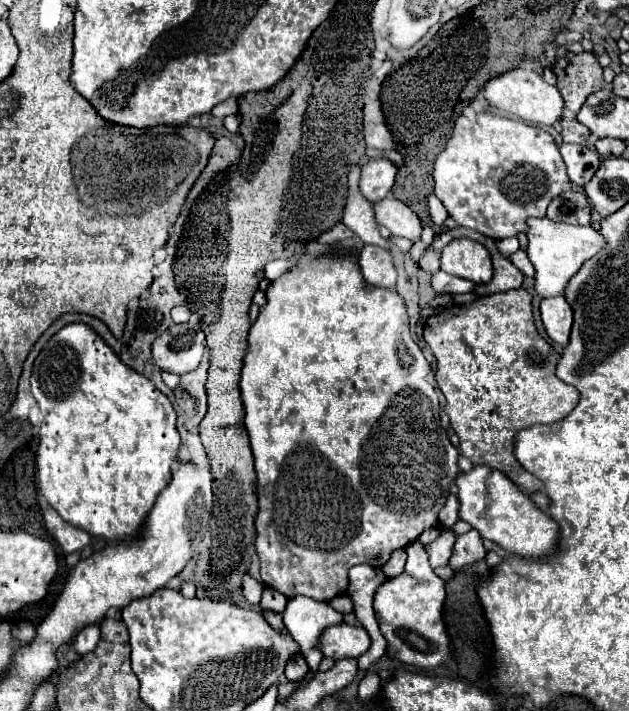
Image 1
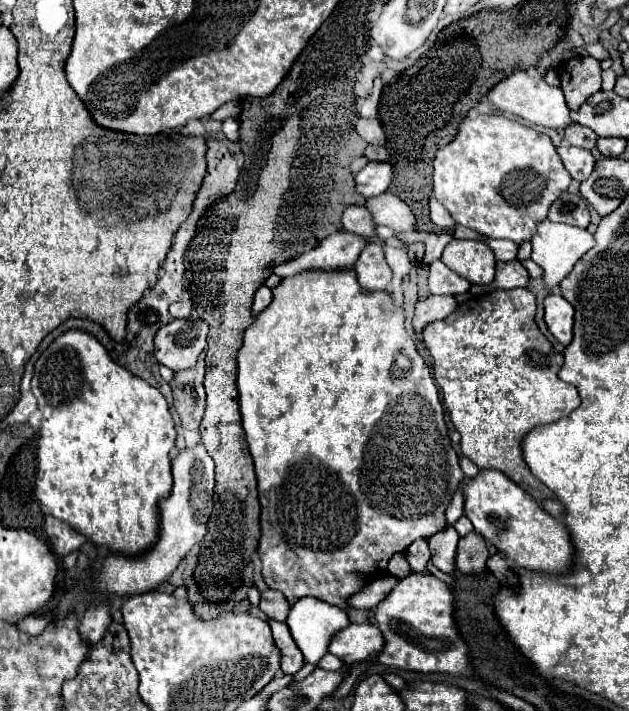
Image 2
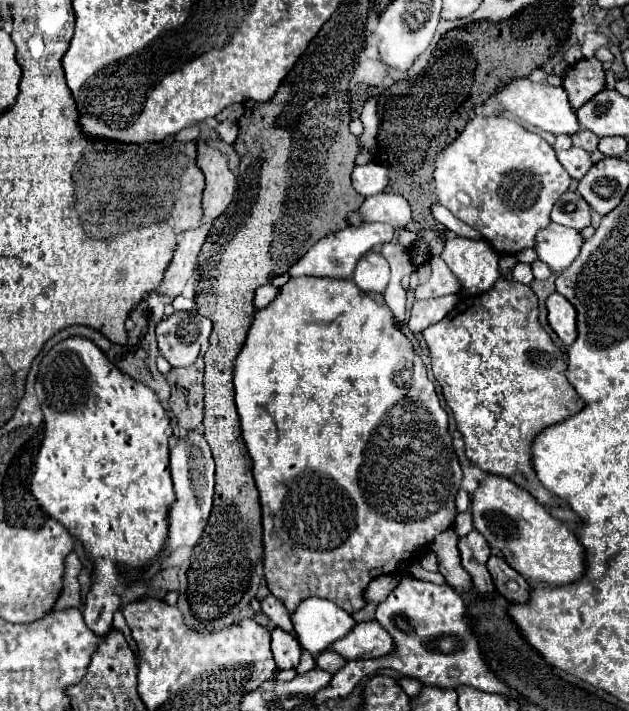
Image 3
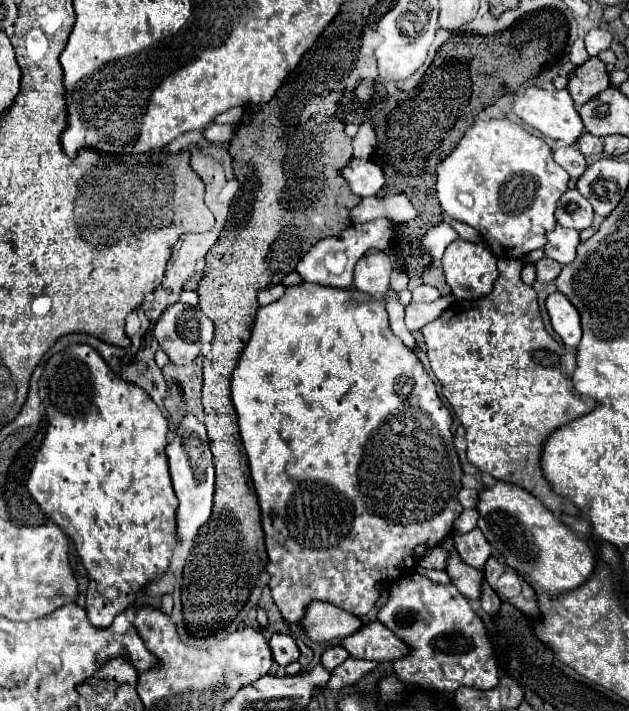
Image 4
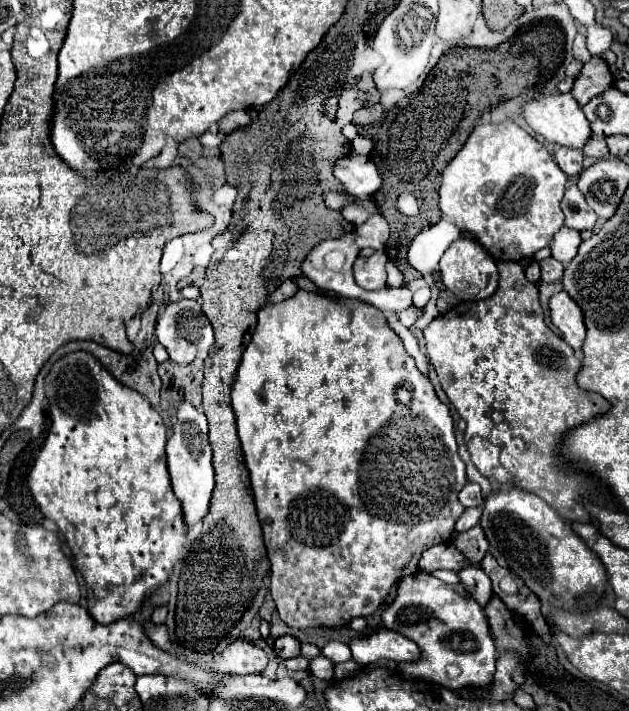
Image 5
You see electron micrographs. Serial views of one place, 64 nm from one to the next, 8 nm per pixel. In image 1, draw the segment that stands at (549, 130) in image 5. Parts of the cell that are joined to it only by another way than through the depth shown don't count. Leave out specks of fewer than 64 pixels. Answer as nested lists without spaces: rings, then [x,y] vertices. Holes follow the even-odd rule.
[[[514,68],[504,74],[498,74],[496,78],[488,80],[484,86],[484,98],[490,102],[490,106],[500,108],[524,122],[536,122],[536,124],[554,124],[562,118],[564,102],[556,86],[550,86],[544,82],[540,74],[528,68]]]

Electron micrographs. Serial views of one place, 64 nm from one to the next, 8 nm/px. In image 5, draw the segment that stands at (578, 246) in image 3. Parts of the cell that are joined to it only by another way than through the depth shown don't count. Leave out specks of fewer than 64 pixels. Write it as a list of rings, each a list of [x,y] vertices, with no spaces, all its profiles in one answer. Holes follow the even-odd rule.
[[[562,226],[554,238],[552,238],[552,244],[550,244],[550,252],[552,256],[562,262],[564,266],[576,256],[578,252],[578,246],[580,246],[582,238],[580,238],[580,232],[578,230],[572,230],[572,228],[566,228]]]

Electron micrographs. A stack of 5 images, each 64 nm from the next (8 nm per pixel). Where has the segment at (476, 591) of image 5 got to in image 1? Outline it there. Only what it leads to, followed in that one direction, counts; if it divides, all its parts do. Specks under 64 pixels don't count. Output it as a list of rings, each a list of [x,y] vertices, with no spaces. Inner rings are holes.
[[[446,530],[436,542],[432,544],[426,544],[426,552],[428,552],[428,558],[430,558],[430,566],[436,568],[436,566],[444,566],[448,564],[448,556],[452,554],[452,544],[454,544],[454,532],[452,530]]]

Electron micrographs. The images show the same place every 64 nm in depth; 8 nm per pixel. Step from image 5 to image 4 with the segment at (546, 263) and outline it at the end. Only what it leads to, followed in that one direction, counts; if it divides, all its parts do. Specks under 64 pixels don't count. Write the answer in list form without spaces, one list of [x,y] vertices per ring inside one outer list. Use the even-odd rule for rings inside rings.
[[[542,258],[542,260],[538,260],[536,264],[536,280],[538,282],[550,282],[550,280],[554,280],[558,274],[560,274],[560,266],[556,266],[556,262],[554,260],[546,260],[546,258]]]

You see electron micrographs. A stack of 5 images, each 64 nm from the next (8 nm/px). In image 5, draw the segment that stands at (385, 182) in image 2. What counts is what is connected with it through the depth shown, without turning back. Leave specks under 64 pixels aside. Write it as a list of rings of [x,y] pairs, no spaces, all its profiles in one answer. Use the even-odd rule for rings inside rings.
[[[346,156],[334,164],[334,176],[340,180],[344,190],[360,200],[370,198],[380,186],[382,178],[372,160],[366,156]]]

